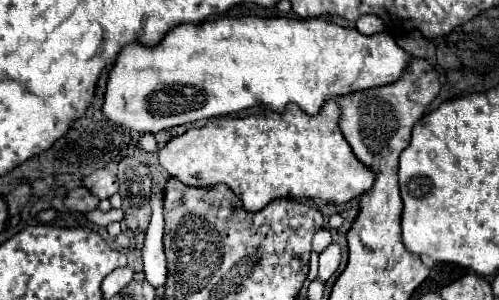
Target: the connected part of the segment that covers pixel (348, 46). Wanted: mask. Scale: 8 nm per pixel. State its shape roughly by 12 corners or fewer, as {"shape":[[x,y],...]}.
{"shape":[[221,16],[128,43],[102,115],[140,133],[316,115],[398,81],[388,33]]}

